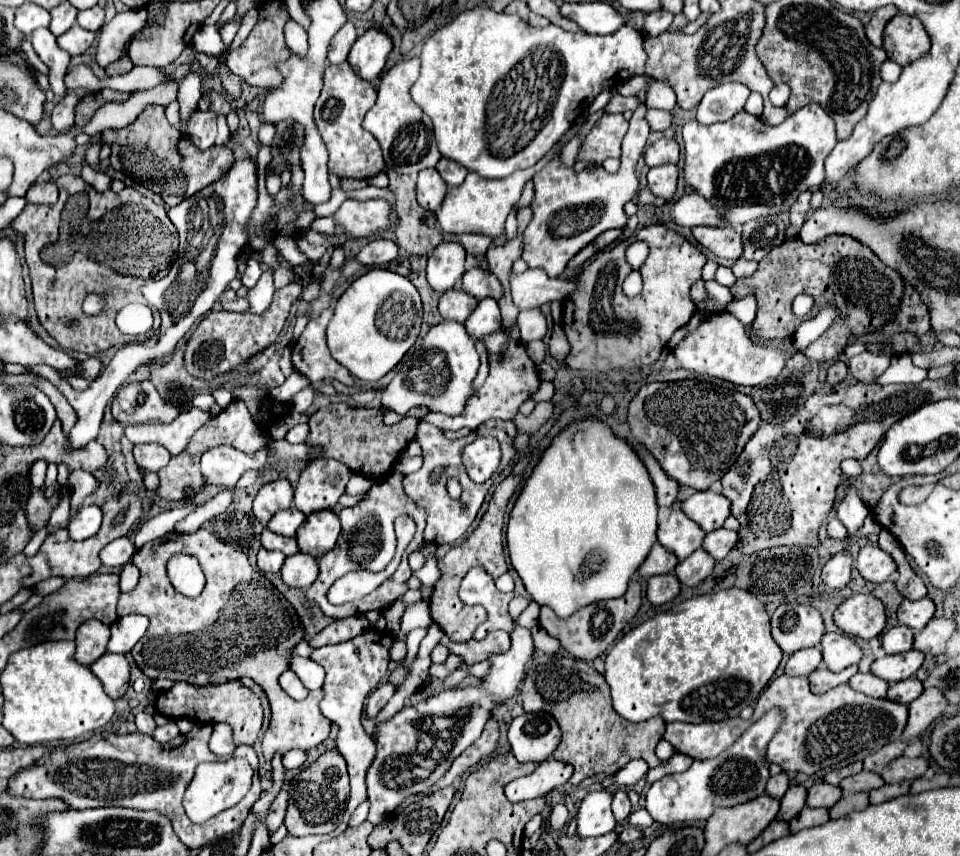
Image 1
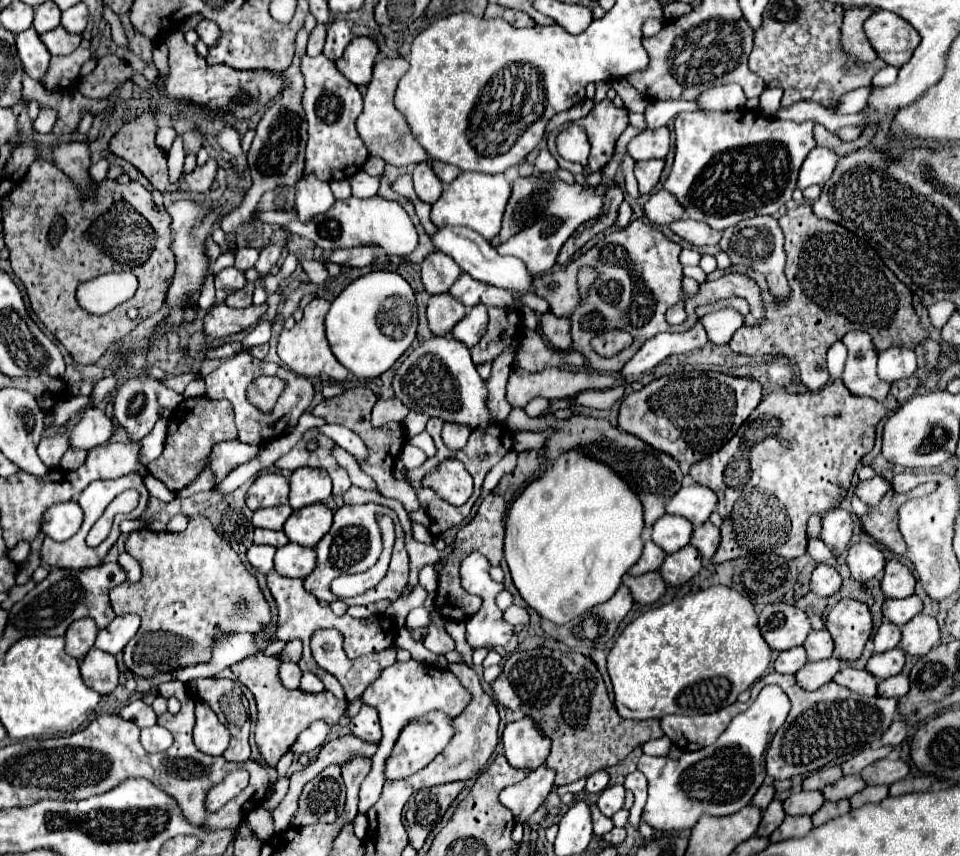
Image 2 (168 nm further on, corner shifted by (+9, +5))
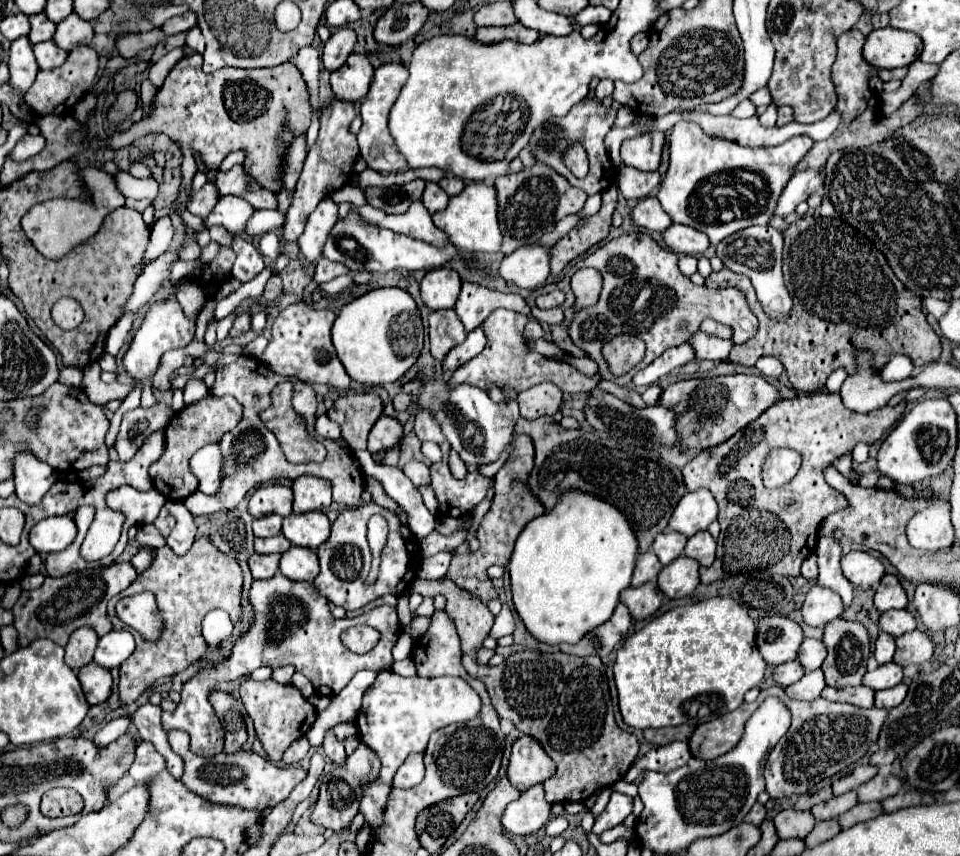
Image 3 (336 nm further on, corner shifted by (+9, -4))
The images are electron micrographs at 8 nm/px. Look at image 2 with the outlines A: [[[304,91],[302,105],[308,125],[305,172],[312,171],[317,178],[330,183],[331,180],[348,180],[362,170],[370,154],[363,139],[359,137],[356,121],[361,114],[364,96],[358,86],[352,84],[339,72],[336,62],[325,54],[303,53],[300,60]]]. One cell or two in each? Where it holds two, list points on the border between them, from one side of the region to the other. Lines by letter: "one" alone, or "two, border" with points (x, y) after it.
A: one

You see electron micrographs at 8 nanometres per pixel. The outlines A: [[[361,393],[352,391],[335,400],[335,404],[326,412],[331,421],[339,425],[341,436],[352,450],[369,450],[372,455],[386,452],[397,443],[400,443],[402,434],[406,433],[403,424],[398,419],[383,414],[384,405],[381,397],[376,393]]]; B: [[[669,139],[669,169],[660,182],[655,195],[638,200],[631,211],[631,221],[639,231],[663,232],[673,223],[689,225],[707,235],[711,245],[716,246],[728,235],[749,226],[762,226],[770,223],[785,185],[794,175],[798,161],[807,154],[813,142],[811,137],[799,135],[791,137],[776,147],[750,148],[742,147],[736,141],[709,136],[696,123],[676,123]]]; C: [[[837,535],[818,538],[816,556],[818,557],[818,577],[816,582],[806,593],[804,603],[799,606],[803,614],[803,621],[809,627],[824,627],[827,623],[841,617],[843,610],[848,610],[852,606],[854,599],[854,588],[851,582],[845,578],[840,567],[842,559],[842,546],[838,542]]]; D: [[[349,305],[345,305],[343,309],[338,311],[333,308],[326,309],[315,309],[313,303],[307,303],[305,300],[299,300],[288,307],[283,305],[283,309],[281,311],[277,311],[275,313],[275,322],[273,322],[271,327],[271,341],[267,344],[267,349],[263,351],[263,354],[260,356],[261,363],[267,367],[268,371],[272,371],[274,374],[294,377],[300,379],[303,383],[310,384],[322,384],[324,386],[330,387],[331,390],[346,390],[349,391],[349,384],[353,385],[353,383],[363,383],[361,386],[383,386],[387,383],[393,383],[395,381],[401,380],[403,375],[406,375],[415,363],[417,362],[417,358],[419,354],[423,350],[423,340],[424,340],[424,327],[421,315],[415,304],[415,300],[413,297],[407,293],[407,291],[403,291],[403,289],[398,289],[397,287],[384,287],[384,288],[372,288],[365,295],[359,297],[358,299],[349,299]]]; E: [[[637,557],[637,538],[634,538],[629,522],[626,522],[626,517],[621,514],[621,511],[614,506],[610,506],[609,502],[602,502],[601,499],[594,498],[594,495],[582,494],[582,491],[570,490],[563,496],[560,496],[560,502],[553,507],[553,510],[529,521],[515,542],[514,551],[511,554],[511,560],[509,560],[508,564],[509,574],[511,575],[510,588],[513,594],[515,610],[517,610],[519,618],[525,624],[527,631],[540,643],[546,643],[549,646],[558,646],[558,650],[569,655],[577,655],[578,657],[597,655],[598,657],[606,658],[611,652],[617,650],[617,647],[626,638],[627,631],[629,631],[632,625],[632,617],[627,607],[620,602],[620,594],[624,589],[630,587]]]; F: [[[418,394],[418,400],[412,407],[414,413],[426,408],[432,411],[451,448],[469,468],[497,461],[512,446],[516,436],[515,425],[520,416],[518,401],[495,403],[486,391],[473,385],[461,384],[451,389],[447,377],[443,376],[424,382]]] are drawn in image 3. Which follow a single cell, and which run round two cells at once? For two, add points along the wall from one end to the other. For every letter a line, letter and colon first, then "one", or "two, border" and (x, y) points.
A: two, border (382, 413), (372, 425), (367, 435), (367, 449)
B: two, border (655, 194), (662, 208), (673, 222)
C: two, border (814, 583), (830, 589), (840, 599), (844, 609)
D: two, border (337, 311), (331, 328), (331, 341), (340, 363), (353, 382)
E: two, border (619, 601), (608, 620), (595, 627), (578, 642), (562, 642), (557, 645)
F: one

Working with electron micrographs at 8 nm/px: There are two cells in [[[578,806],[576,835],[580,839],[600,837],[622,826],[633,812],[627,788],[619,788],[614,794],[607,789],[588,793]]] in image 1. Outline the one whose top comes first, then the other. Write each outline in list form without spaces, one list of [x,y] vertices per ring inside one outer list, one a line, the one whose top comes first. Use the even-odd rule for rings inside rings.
[[[607,789],[591,791],[578,806],[576,835],[580,839],[600,837],[617,829],[618,824],[612,814],[613,794]]]
[[[619,788],[615,791],[611,809],[618,826],[622,826],[624,822],[628,821],[633,812],[633,805],[631,805],[627,788]]]

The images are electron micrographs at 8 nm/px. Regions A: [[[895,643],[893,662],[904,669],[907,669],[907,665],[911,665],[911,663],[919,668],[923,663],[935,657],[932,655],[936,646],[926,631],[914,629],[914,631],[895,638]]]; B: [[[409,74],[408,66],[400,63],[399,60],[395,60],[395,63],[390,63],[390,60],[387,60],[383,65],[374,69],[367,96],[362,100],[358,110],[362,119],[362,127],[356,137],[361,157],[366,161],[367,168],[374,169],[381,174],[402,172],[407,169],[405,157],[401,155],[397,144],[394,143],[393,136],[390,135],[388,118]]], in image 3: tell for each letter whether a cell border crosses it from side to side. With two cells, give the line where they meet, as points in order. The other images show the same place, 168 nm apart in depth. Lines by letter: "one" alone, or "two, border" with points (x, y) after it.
A: one
B: one

